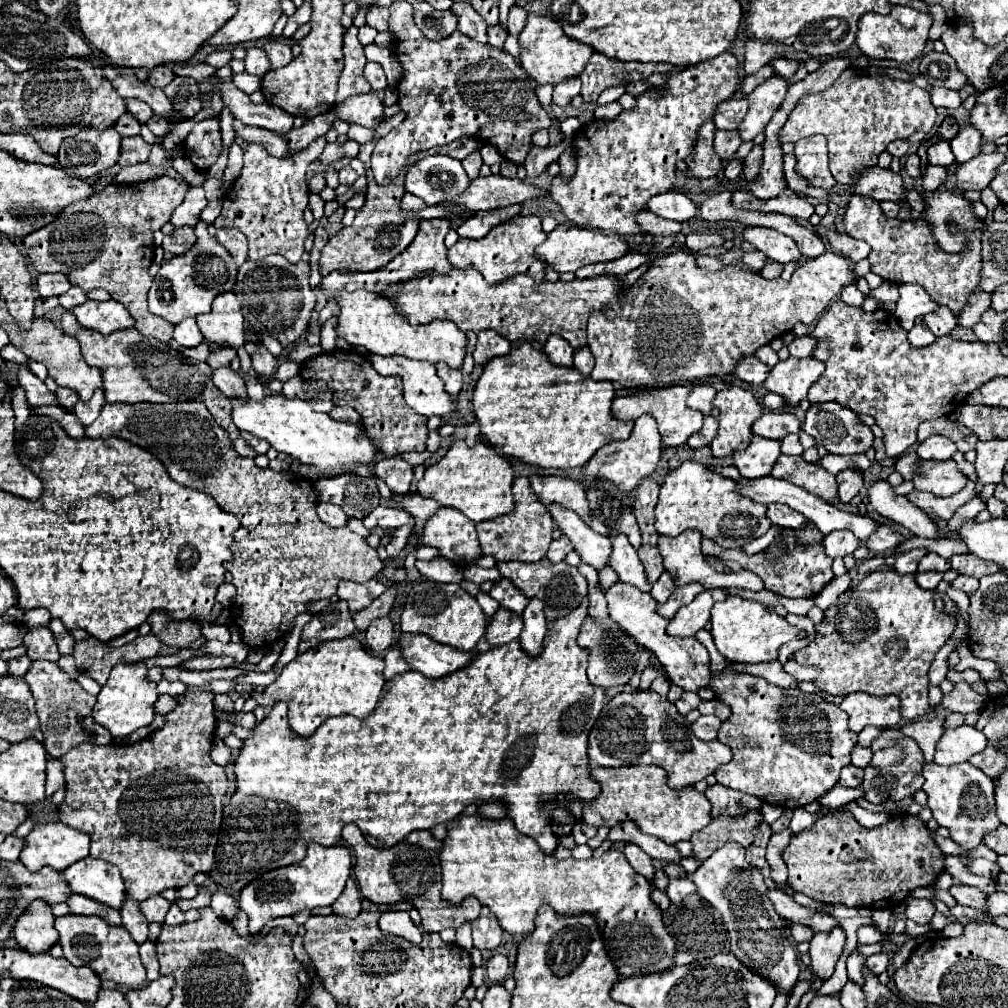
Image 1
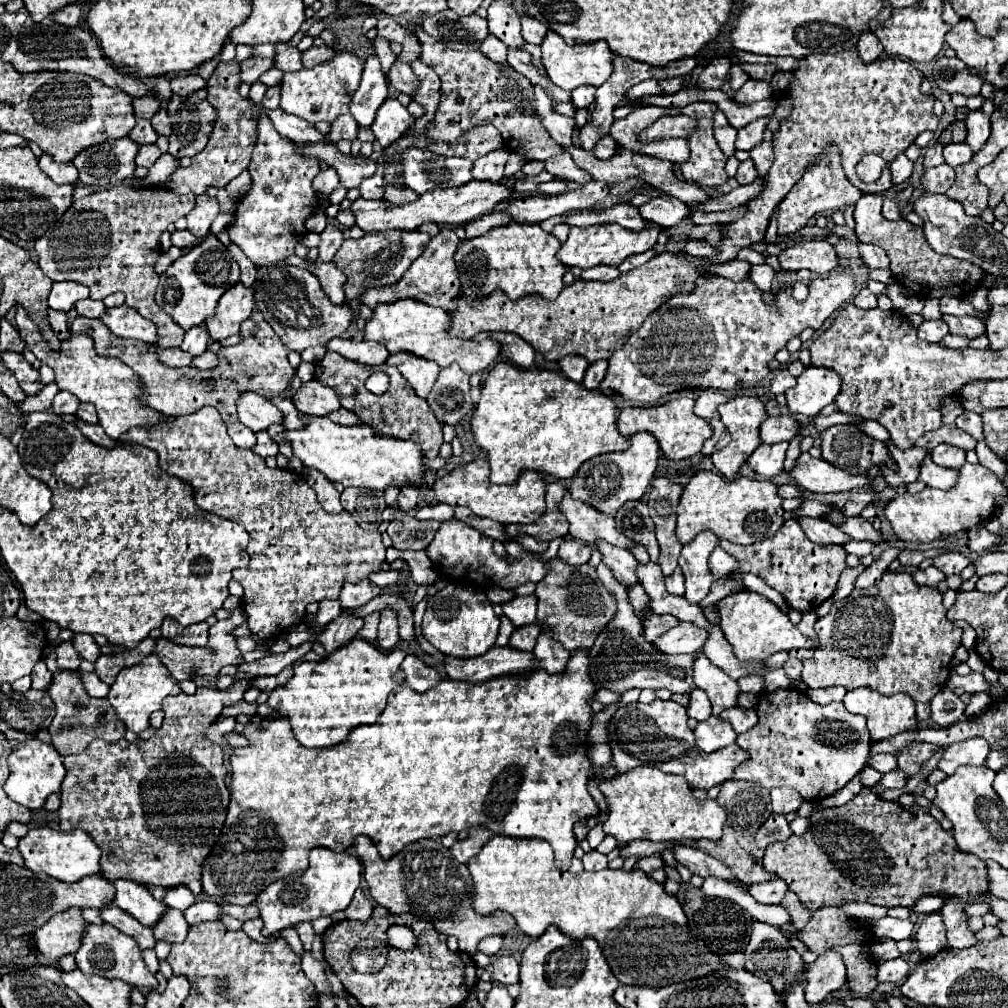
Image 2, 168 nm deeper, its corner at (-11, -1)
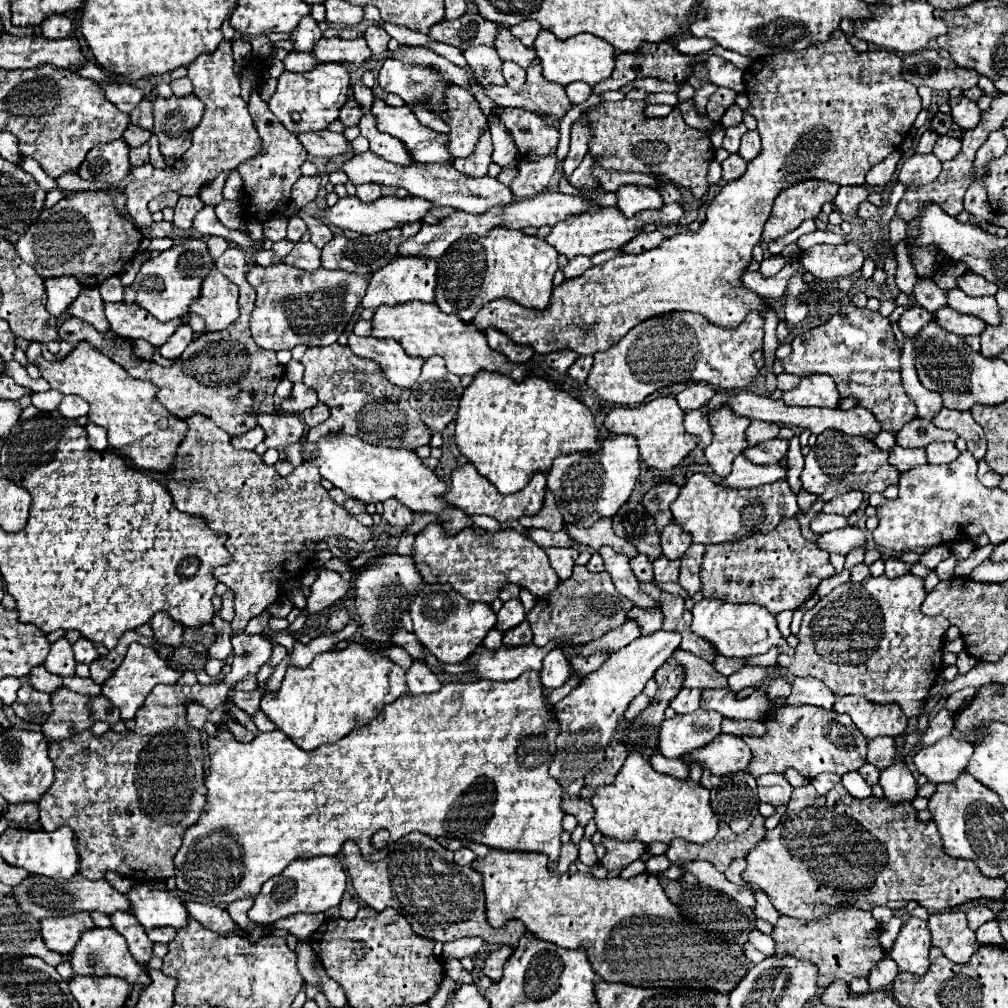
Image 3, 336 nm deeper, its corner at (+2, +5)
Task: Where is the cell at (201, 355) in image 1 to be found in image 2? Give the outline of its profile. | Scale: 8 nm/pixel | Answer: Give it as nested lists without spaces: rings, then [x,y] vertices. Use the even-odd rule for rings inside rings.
[[[167,348],[167,350],[159,350],[159,356],[161,360],[167,364],[167,366],[189,366],[191,360],[195,356],[189,356],[185,350],[181,348]]]

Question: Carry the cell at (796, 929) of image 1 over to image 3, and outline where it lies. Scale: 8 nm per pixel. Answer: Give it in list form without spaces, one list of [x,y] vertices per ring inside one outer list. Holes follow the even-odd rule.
[[[840,908],[826,916],[826,920],[818,922],[802,922],[790,916],[780,916],[774,924],[772,938],[776,942],[776,956],[794,956],[798,960],[810,962],[818,968],[818,986],[826,988],[834,980],[850,982],[852,978],[864,976],[868,978],[874,964],[878,964],[886,954],[878,940],[882,926],[874,920],[872,912],[856,910],[856,908]]]

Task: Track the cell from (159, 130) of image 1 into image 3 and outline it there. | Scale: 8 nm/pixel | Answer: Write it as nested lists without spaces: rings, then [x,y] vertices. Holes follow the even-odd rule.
[[[144,98],[132,112],[130,112],[132,124],[140,126],[144,130],[152,130],[154,128],[154,118],[152,118],[152,102],[148,98]]]

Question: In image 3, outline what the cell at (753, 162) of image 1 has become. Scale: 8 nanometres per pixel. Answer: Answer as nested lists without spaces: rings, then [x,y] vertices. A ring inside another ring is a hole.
[[[750,130],[750,132],[746,132],[742,136],[742,144],[740,144],[738,154],[746,162],[750,162],[750,160],[754,160],[758,156],[758,152],[760,152],[760,134],[758,134],[758,130]]]

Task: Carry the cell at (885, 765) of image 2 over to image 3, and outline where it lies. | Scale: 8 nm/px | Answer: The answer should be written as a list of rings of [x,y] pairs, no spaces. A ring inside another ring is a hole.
[[[878,736],[868,742],[868,762],[876,768],[884,770],[894,762],[896,756],[896,740],[892,736]]]

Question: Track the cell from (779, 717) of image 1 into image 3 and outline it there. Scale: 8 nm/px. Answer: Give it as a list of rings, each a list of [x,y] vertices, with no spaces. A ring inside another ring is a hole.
[[[776,706],[776,712],[766,720],[766,736],[744,738],[750,746],[754,758],[748,772],[756,778],[768,772],[782,774],[786,768],[798,770],[806,778],[814,778],[822,772],[832,772],[844,776],[846,772],[856,772],[866,762],[868,740],[856,728],[850,716],[836,714],[832,710],[816,706]]]

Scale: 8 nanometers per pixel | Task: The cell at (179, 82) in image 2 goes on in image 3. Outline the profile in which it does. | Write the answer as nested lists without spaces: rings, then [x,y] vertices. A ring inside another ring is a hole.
[[[188,78],[174,80],[174,82],[170,82],[170,86],[172,86],[172,90],[174,90],[174,96],[188,96],[188,94],[192,94],[192,92],[194,92],[192,82],[190,82]]]

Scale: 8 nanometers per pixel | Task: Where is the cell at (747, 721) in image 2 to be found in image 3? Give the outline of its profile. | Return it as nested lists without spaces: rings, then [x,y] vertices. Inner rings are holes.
[[[722,720],[722,732],[734,734],[734,736],[764,736],[766,726],[764,722],[752,722],[752,720]]]

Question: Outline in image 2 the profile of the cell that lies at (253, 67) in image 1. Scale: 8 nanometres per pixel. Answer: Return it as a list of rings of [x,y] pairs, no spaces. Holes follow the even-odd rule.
[[[279,42],[275,44],[275,58],[273,58],[273,64],[275,68],[283,70],[283,72],[295,72],[295,70],[301,70],[301,54],[297,50],[297,46],[293,46],[291,42]]]

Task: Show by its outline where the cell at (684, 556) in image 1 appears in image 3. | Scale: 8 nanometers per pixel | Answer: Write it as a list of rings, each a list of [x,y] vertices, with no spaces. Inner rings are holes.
[[[672,520],[668,522],[664,528],[662,528],[662,534],[660,534],[660,544],[662,544],[662,554],[670,560],[678,560],[686,548],[692,544],[688,532],[682,530],[682,526]]]

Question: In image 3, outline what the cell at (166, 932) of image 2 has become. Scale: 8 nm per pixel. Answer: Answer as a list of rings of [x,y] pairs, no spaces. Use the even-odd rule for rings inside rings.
[[[154,928],[154,930],[148,932],[148,938],[150,938],[152,942],[162,942],[162,944],[172,942],[174,936],[176,936],[174,928]]]

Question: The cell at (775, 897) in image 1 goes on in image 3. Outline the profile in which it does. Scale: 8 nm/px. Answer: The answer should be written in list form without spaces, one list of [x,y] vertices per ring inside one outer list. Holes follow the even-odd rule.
[[[734,858],[732,864],[728,866],[728,870],[724,872],[724,876],[726,876],[730,882],[738,884],[738,886],[748,886],[748,884],[742,880],[744,868],[746,868],[746,860],[744,860],[744,858]]]

